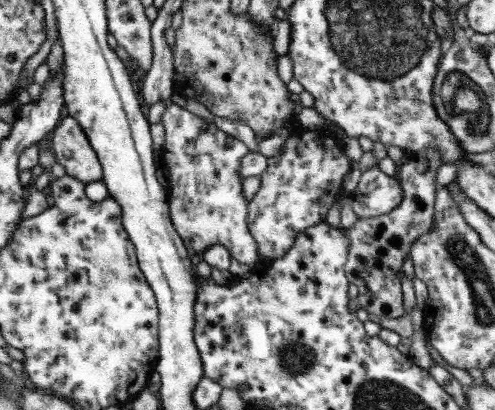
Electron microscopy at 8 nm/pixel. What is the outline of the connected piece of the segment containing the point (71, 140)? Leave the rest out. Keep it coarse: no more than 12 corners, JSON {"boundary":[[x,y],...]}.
{"boundary":[[65,116],[50,135],[56,159],[81,182],[104,179],[85,130]]}

